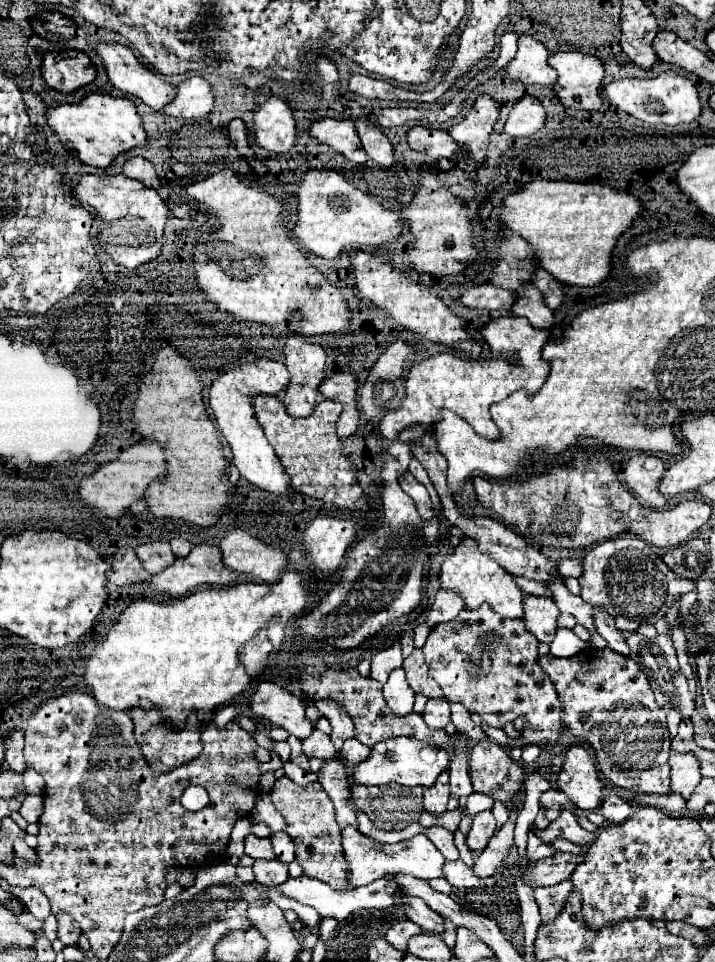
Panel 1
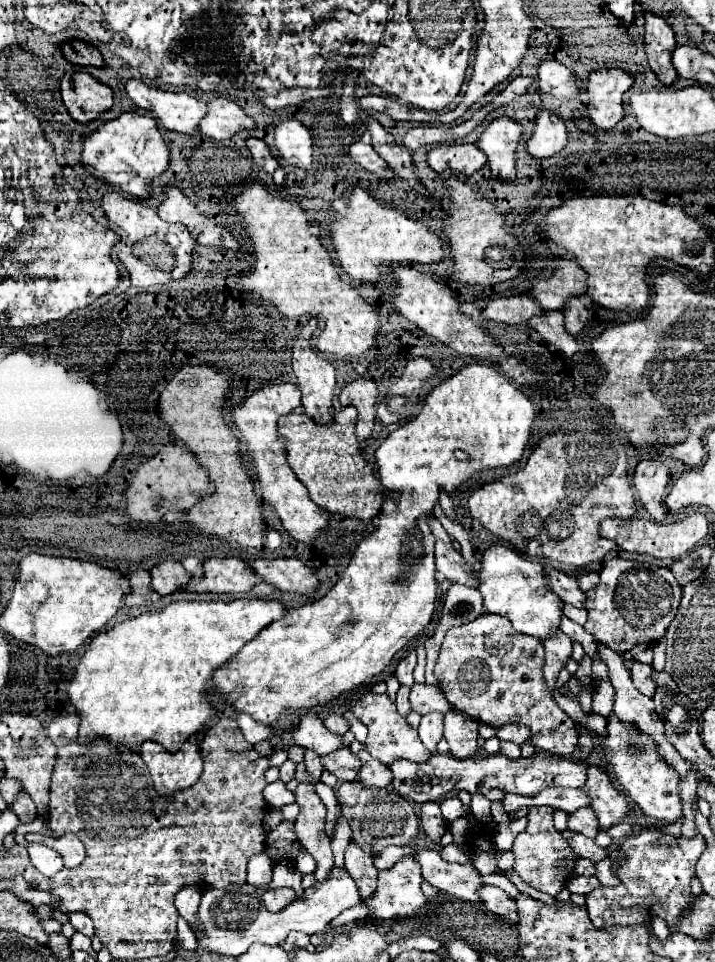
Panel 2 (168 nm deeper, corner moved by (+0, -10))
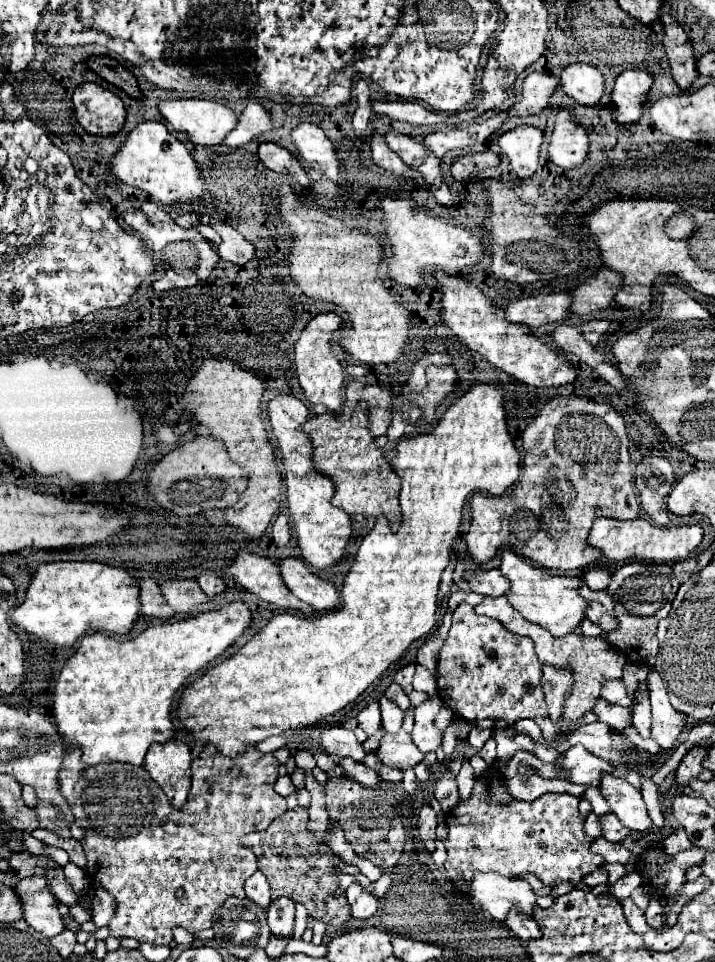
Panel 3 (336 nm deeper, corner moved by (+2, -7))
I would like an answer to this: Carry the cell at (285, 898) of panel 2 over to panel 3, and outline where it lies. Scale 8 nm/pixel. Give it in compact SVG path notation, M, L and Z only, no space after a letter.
M276 898L266 910L266 918L274 936L292 936L294 902L290 898Z

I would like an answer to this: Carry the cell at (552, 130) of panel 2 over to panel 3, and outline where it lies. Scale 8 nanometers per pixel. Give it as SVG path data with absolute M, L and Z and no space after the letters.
M560 110L552 130L552 140L548 144L550 162L560 168L576 168L584 162L586 152L588 152L586 130L578 126L566 110Z

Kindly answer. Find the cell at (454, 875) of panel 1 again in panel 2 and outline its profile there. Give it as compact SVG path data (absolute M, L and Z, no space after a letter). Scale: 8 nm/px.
M486 885L486 887L480 889L480 897L484 899L484 905L486 905L488 911L492 911L494 915L506 917L506 919L510 919L512 923L518 923L516 903L514 903L514 899L510 899L502 889Z

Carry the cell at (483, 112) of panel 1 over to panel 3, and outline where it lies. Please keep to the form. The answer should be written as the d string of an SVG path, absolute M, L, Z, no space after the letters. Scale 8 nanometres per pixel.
M516 126L498 136L498 146L508 158L518 178L528 178L538 168L538 152L542 144L542 130L536 126Z

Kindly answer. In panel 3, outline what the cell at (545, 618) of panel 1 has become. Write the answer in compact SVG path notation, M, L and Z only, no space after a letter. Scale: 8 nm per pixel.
M544 666L542 668L544 678L542 678L542 690L546 694L546 704L548 704L548 714L554 724L560 722L560 714L564 714L564 702L568 700L568 694L572 690L572 668L562 666Z

